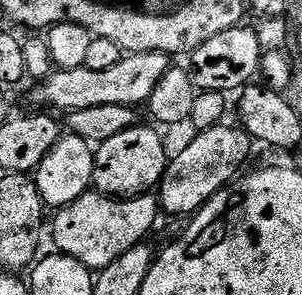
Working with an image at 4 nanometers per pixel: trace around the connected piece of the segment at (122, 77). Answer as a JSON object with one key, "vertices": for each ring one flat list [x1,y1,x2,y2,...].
{"vertices":[[132,53,123,55,116,67,107,67,104,71,81,69,59,69,41,82,34,97,39,106,51,110,83,109,84,107,104,107,104,103,142,107,149,102,152,91,156,91,156,83,164,79,164,75,172,68,172,61,164,53]]}

